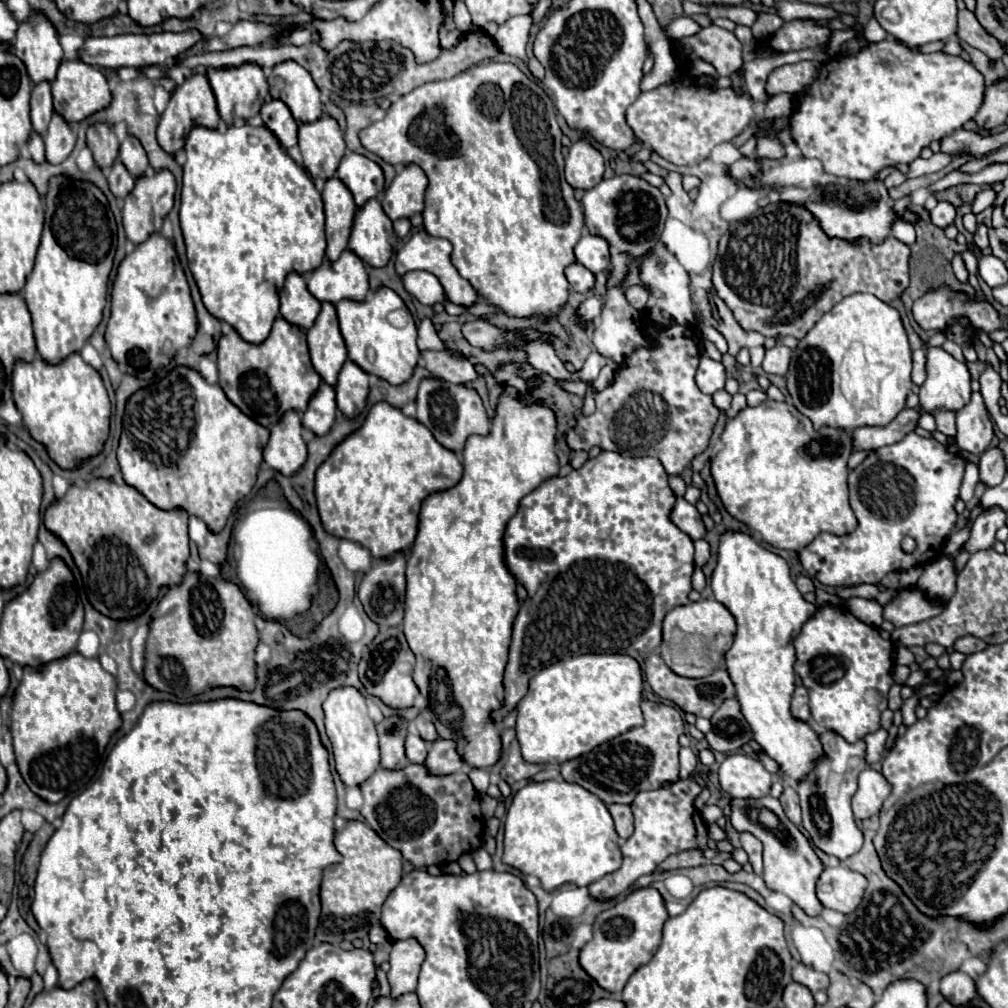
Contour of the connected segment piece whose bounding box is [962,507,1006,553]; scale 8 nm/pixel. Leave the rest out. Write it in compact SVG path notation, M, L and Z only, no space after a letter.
M988 509L980 513L972 525L972 533L968 541L962 545L962 551L976 553L980 549L994 549L996 531L1006 523L1006 513L1000 509Z

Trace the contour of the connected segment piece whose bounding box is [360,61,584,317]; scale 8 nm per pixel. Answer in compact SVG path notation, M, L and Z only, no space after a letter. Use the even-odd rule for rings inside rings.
M490 61L478 67L472 67L456 77L450 79L442 79L442 81L430 81L424 83L420 87L416 87L414 91L410 91L408 95L402 97L393 97L390 109L386 111L386 117L368 125L366 129L360 131L360 143L374 155L382 157L386 163L390 165L418 165L426 177L428 177L428 191L426 191L426 209L424 209L424 229L432 235L432 237L442 237L448 239L454 247L452 251L452 263L456 265L456 269L460 271L460 275L464 279L468 279L478 295L494 305L498 305L502 311L518 315L518 317L528 317L528 315L554 315L564 301L568 299L568 281L564 277L564 267L568 267L574 261L574 245L580 239L582 227L584 227L584 215L582 215L582 207L580 203L574 199L574 189L566 183L564 179L564 159L562 159L562 135L560 135L560 127L556 121L556 113L554 107L550 103L550 97L546 95L546 91L530 77L526 77L516 65L512 63L498 63L498 61ZM478 93L482 93L482 111L478 105Z

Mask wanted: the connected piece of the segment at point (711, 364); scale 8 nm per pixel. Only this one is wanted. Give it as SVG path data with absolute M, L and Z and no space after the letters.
M708 357L700 359L698 371L696 371L696 385L700 387L702 393L712 395L714 391L722 389L724 387L724 379L726 379L726 373L724 373L724 365L722 363L712 361Z

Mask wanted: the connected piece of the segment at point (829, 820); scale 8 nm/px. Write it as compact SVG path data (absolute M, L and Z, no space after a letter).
M826 731L820 735L822 747L826 757L820 759L818 767L810 773L806 781L798 783L798 795L800 795L800 807L802 807L802 819L804 829L810 833L812 843L824 851L826 855L836 857L838 861L844 861L858 853L864 843L862 829L856 825L854 813L852 813L852 795L858 789L858 773L866 769L864 761L864 741L846 743L838 733Z

